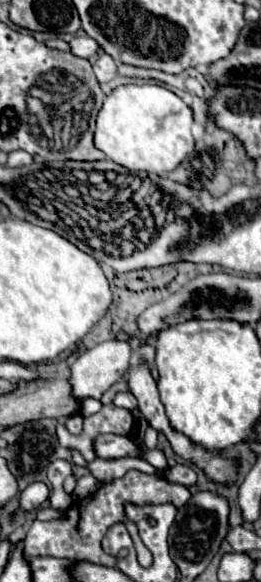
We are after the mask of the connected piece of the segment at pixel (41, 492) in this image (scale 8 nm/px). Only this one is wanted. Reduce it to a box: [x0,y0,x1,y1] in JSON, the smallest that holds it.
[21,482,49,510]

